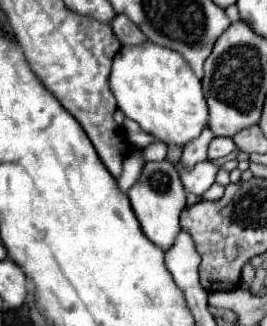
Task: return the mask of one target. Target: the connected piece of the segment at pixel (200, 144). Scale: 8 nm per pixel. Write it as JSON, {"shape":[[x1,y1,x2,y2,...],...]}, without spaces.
{"shape":[[205,128,203,134,195,142,189,142,183,148,183,156,179,160,179,164,183,166,183,170,191,170,195,164,207,160,207,146,209,146,211,140,213,140,213,134,211,134,209,128]]}

